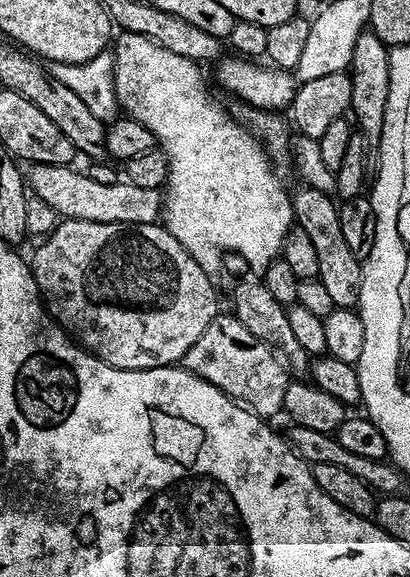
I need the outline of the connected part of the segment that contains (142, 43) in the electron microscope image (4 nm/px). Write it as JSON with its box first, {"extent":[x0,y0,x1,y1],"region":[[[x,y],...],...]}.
{"extent":[114,32,294,270],"region":[[[120,32],[114,40],[114,86],[116,87],[116,102],[121,109],[124,108],[131,119],[142,122],[142,126],[146,126],[146,130],[150,130],[150,134],[154,134],[156,143],[160,151],[168,155],[168,182],[166,191],[162,196],[162,224],[168,229],[170,234],[174,234],[174,238],[178,238],[180,245],[191,254],[198,262],[198,266],[212,270],[212,267],[219,262],[219,252],[237,252],[246,263],[252,268],[260,268],[264,270],[271,265],[272,261],[277,259],[282,253],[282,242],[286,238],[286,234],[294,226],[294,217],[292,214],[292,197],[289,189],[284,189],[282,181],[276,177],[276,172],[272,169],[273,161],[270,159],[265,145],[261,144],[231,111],[228,112],[208,93],[208,84],[204,81],[204,76],[200,73],[201,65],[197,61],[190,58],[182,58],[182,54],[174,54],[171,50],[166,50],[166,46],[158,46],[158,42],[154,42],[150,38],[146,38],[142,34],[130,34],[129,32]]]}

